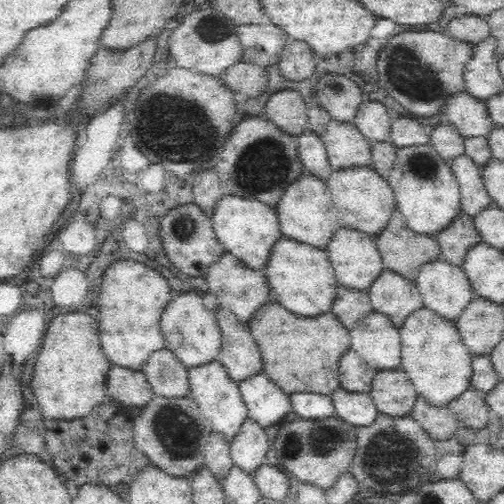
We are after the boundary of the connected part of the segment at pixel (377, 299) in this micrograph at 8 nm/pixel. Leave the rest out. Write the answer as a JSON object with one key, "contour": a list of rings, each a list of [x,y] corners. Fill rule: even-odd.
{"contour":[[[383,268],[365,290],[373,310],[389,317],[396,328],[402,326],[408,314],[423,306],[415,281],[388,269]]]}

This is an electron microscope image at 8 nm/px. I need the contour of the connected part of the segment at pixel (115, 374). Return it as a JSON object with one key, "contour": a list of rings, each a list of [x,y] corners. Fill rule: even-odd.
{"contour":[[[110,365],[105,385],[107,399],[122,406],[143,406],[155,395],[141,370]]]}

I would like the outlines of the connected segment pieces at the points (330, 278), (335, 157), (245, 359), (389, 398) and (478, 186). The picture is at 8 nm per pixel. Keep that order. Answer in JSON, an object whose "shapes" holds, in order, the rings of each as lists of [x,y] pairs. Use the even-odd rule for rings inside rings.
{"shapes":[[[[281,237],[271,246],[266,266],[260,271],[266,279],[269,302],[276,302],[303,317],[330,311],[339,285],[324,249]]],[[[331,119],[321,139],[326,147],[326,158],[332,172],[371,166],[370,142],[350,122]]],[[[217,305],[212,310],[221,334],[221,346],[217,360],[235,381],[244,380],[260,373],[260,351],[247,330],[246,323],[234,316],[227,308]]],[[[401,367],[378,370],[369,393],[380,412],[396,417],[410,412],[418,394]]],[[[464,154],[455,156],[448,162],[458,183],[459,210],[472,217],[488,207],[491,204],[491,198],[482,184],[481,166]]]]}

